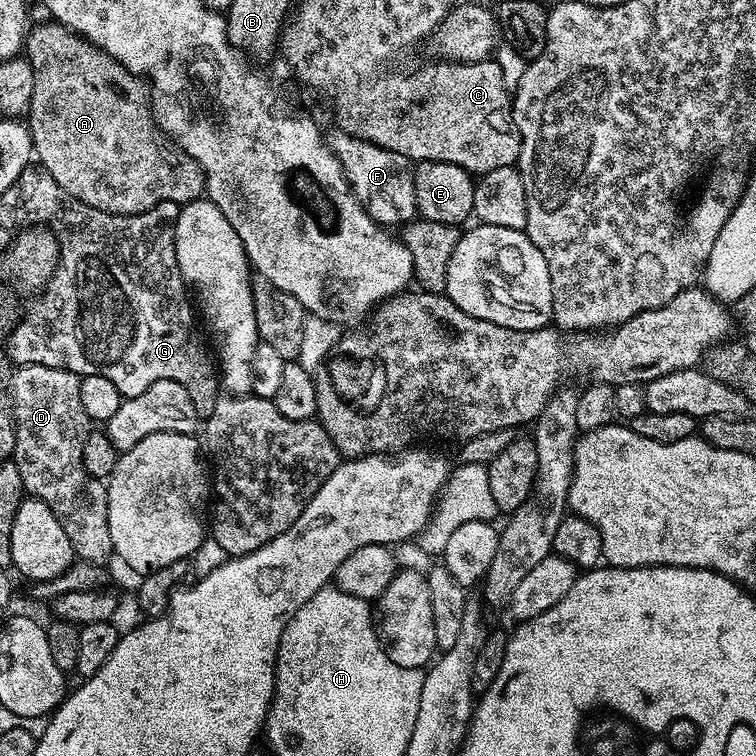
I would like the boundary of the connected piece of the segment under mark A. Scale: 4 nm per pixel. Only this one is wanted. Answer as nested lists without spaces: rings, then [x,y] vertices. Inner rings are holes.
[[[47,22],[31,29],[26,41],[26,58],[34,70],[34,98],[26,117],[28,129],[32,131],[32,151],[40,167],[44,168],[52,176],[57,189],[62,188],[69,191],[74,198],[80,200],[88,207],[96,210],[108,211],[112,215],[122,215],[127,218],[146,212],[158,206],[158,202],[174,202],[178,205],[189,204],[192,200],[199,200],[205,195],[204,172],[185,152],[173,146],[166,139],[163,132],[156,126],[156,121],[152,118],[150,107],[150,88],[141,77],[136,76],[130,70],[126,70],[110,54],[106,54],[101,48],[95,48],[89,40],[65,28],[57,22]]]

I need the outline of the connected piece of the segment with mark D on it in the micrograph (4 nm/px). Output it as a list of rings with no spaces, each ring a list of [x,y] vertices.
[[[22,364],[13,371],[10,377],[10,395],[12,397],[12,418],[16,426],[16,450],[14,459],[18,466],[18,474],[22,474],[24,491],[29,497],[46,502],[50,510],[54,510],[54,518],[62,522],[62,530],[66,530],[66,538],[70,538],[70,545],[73,546],[75,559],[86,562],[107,565],[108,559],[113,559],[112,543],[110,542],[110,526],[108,525],[108,485],[105,481],[95,480],[89,476],[82,466],[82,446],[86,442],[90,431],[90,421],[86,410],[82,410],[82,394],[80,393],[81,377],[74,372],[67,372],[64,368],[51,368],[45,364]]]

